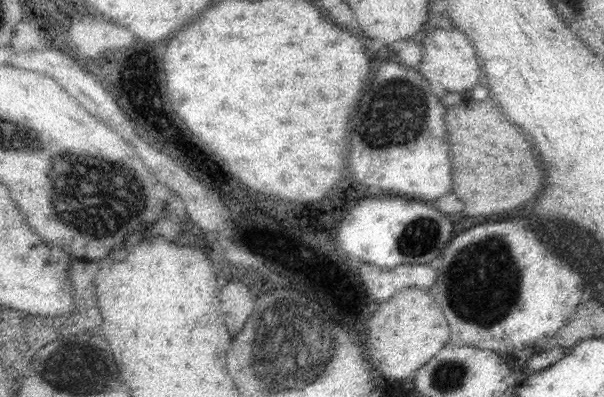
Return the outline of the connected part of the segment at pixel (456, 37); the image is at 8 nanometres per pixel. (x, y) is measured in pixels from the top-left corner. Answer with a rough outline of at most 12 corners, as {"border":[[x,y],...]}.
{"border":[[430,31],[418,71],[467,96],[482,75],[462,31]]}

